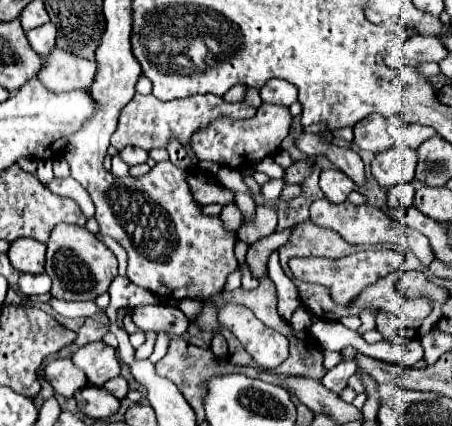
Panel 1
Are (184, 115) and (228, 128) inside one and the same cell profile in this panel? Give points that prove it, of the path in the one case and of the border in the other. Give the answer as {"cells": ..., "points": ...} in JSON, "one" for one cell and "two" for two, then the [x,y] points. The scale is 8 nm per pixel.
{"cells":"two","points":[[190,137],[195,134],[195,131],[211,124],[212,120],[220,116],[227,116],[230,119],[246,119]]}

